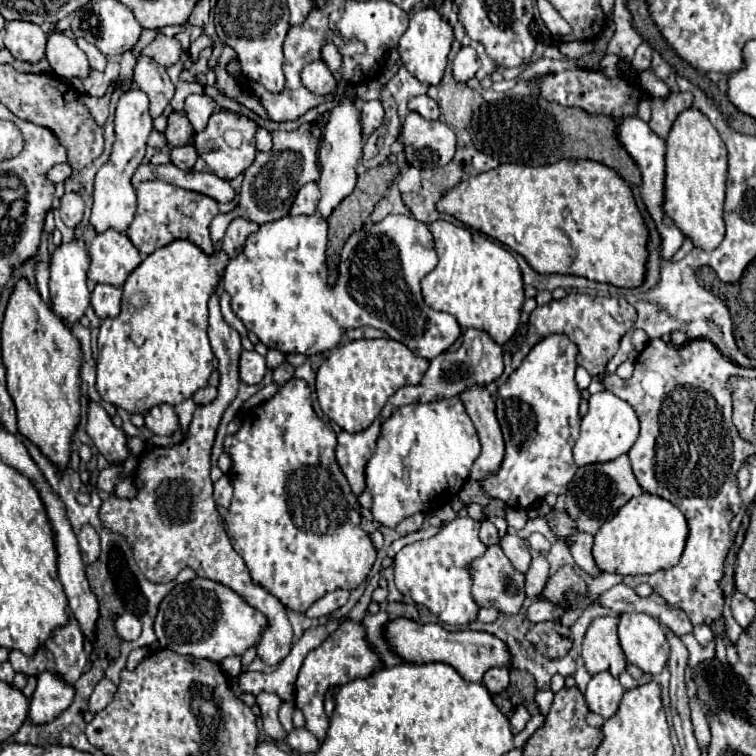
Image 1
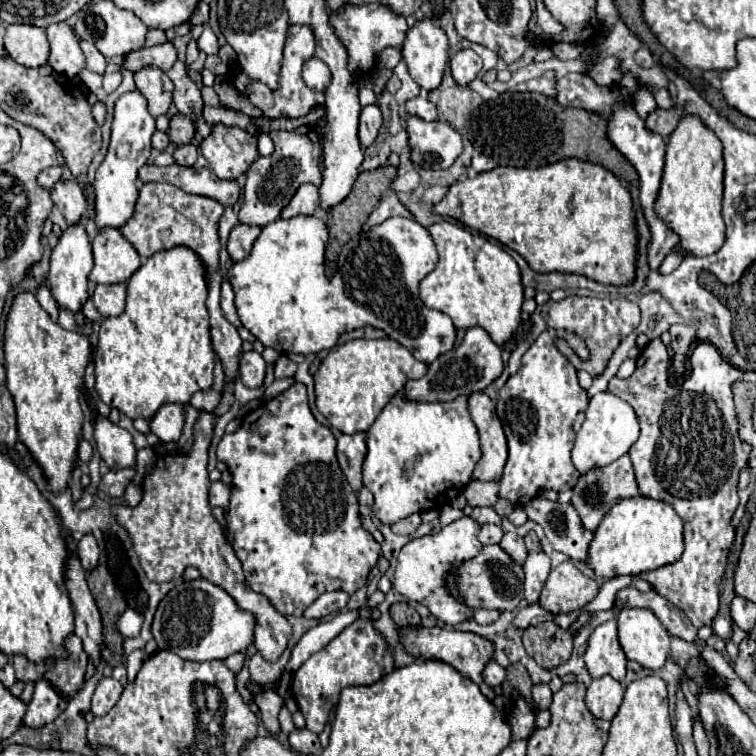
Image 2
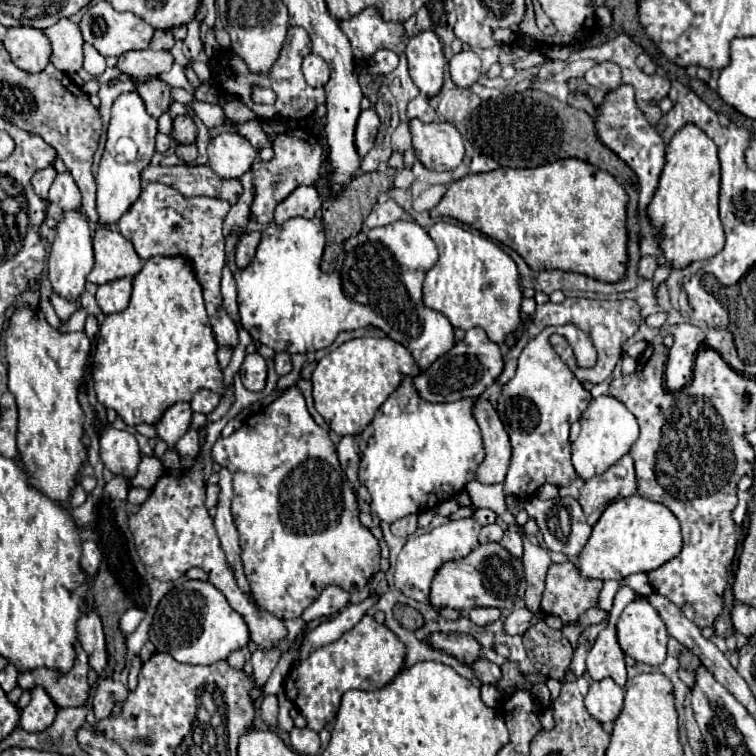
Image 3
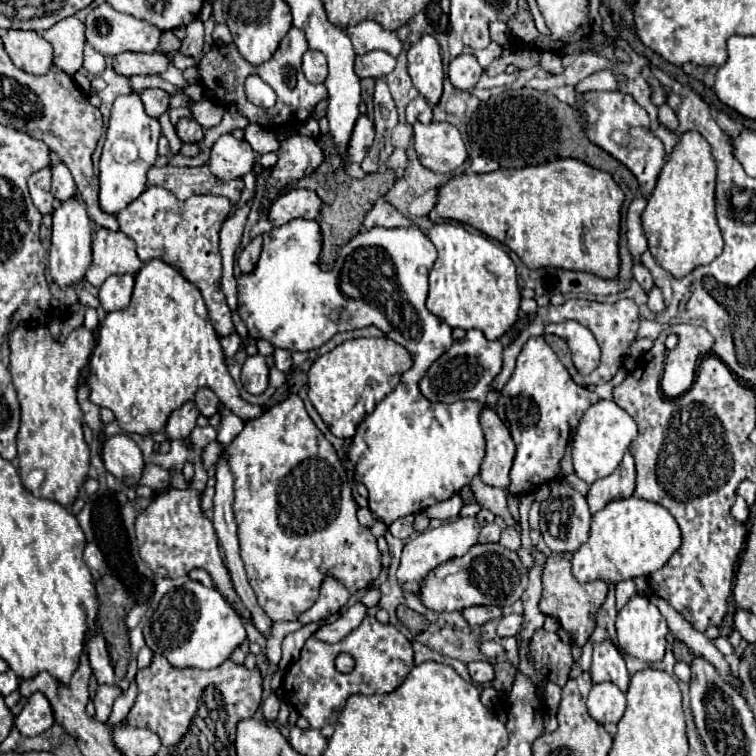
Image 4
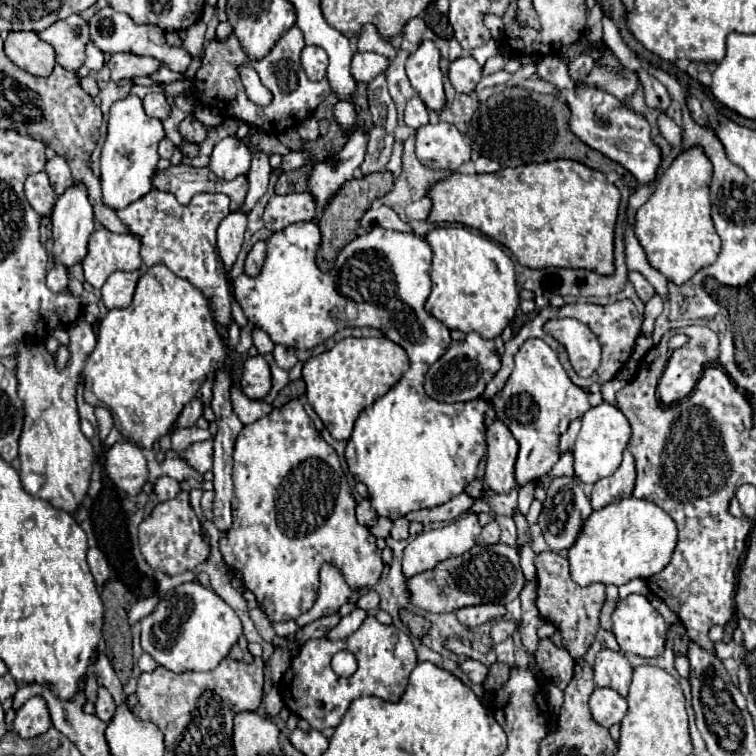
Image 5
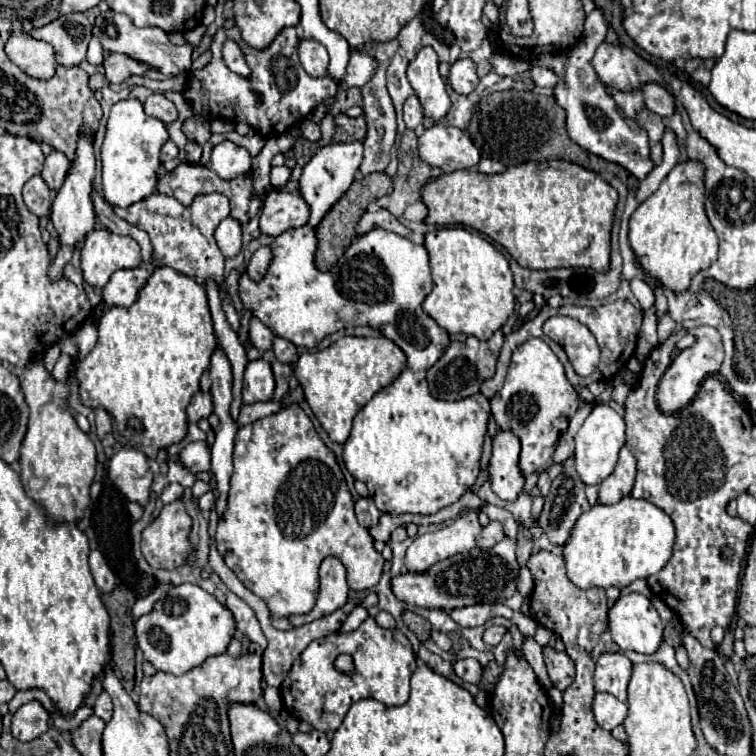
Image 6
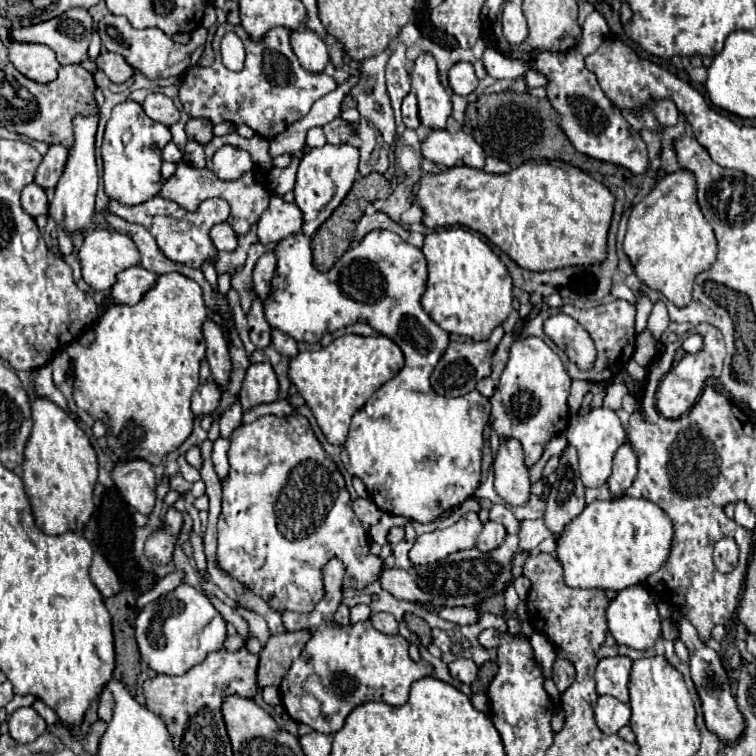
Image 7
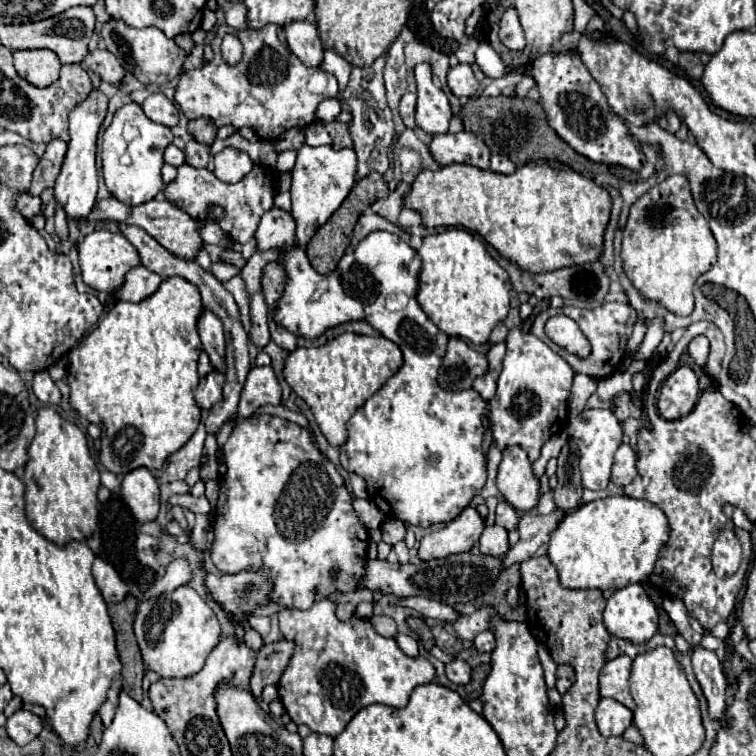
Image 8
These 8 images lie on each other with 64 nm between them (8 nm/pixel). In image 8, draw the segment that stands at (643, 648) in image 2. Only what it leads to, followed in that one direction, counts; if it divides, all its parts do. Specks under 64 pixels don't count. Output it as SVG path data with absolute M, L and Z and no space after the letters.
M628 584L608 600L604 626L616 638L646 644L658 632L658 612L640 584Z

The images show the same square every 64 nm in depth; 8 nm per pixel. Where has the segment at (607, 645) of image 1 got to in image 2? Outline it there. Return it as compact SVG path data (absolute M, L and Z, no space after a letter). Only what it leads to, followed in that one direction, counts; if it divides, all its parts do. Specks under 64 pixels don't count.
M616 618L600 624L588 638L584 662L592 678L610 674L616 680L626 676L626 654L616 636Z

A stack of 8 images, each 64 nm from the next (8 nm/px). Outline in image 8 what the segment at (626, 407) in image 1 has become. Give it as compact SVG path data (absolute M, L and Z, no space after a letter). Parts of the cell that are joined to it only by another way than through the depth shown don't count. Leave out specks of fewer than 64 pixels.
M592 408L584 410L578 416L570 418L570 436L576 438L578 450L580 450L580 472L582 472L582 486L590 490L604 490L610 482L610 468L612 468L612 456L622 444L622 426L618 418L608 408Z

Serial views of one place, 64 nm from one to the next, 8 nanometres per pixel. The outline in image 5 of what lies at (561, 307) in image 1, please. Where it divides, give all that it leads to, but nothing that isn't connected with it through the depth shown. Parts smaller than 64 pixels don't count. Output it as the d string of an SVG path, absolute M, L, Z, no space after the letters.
M618 300L618 302L614 302L614 304L608 304L608 306L596 306L596 304L566 304L566 306L562 306L562 308L558 308L558 310L554 310L554 308L544 308L544 322L546 320L550 320L550 318L554 318L554 316L564 316L564 318L576 318L576 320L580 320L580 322L584 322L586 326L590 326L590 330L598 336L598 342L600 342L600 346L602 346L602 352L604 352L604 358L602 358L602 364L600 364L600 368L590 376L590 378L578 378L576 374L574 374L574 370L572 370L572 366L566 366L566 370L568 370L568 374L570 374L570 378L578 384L578 386L582 386L582 388L588 388L590 384L604 384L606 380L612 380L614 376L616 376L616 372L622 368L622 364L630 358L630 352L632 352L632 348L630 348L630 340L632 340L632 344L634 344L634 336L638 336L638 330L640 330L640 326L642 326L642 320L640 320L640 314L638 314L638 310L636 310L636 306L630 302L630 300Z

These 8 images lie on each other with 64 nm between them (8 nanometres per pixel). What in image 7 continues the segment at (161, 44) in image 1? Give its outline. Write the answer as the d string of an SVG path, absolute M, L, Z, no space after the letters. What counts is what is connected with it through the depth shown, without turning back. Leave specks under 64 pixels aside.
M102 50L100 60L96 60L96 64L100 66L100 70L114 82L114 84L122 84L126 82L130 76L136 74L136 68L132 68L120 54L112 54L108 50Z

